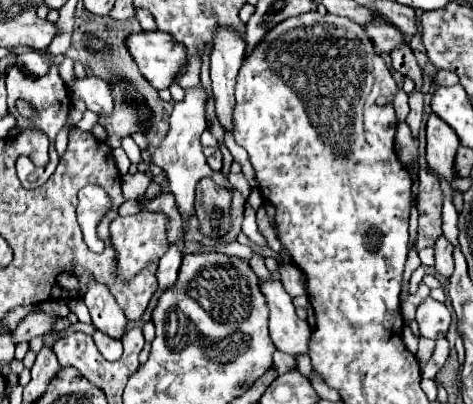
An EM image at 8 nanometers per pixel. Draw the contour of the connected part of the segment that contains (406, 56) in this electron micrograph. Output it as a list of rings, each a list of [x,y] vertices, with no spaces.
[[[404,43],[404,45],[396,47],[390,55],[392,55],[392,65],[394,65],[394,69],[400,71],[402,75],[412,77],[414,83],[416,83],[416,87],[420,87],[422,81],[424,81],[424,77],[422,77],[422,69],[420,69],[420,65],[416,63],[416,57],[414,57],[414,51],[410,49],[410,45]]]

